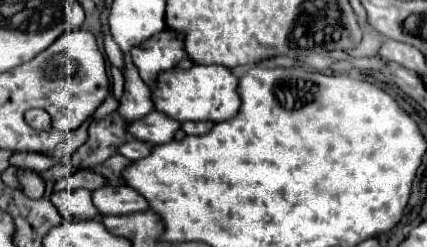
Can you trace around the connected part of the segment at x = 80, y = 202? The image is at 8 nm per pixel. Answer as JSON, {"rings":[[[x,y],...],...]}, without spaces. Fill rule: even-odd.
{"rings":[[[63,190],[53,194],[53,204],[67,220],[93,220],[99,216],[89,190]]]}

